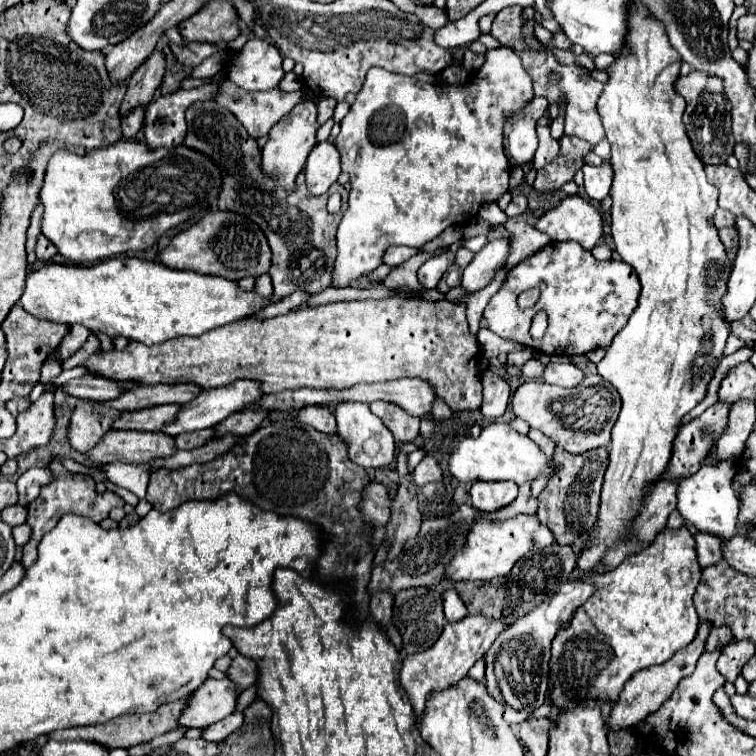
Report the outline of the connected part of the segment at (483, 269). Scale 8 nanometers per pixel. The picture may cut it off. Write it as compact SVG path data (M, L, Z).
M496 238L490 240L474 260L462 272L462 288L468 292L476 292L488 286L496 272L506 266L506 258L510 254L510 238Z

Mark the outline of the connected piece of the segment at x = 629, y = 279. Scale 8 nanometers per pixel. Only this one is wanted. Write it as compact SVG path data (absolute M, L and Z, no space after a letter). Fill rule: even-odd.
M550 242L508 272L502 288L490 298L484 318L488 328L500 338L532 346L544 354L588 354L596 348L610 346L612 338L624 328L636 308L638 294L640 280L626 262L600 262L578 242ZM530 288L540 290L540 300L534 308L520 310L516 298ZM542 308L548 312L548 330L540 340L534 340L528 330L532 316Z

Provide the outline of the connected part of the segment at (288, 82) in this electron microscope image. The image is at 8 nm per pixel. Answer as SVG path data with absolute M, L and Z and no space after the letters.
M288 72L282 80L280 80L280 90L284 90L284 92L296 92L296 90L300 90L304 84L300 82L300 78L294 74L294 72Z

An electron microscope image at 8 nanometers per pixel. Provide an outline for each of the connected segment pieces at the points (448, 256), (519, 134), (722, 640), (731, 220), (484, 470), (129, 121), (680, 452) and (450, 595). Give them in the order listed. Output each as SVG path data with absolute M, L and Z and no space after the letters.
M446 252L446 254L440 254L436 258L430 258L428 262L424 262L420 268L418 268L418 282L432 290L438 286L442 274L446 272L446 268L454 262L454 254L452 252Z
M536 96L522 112L514 114L504 126L504 152L510 166L522 166L534 158L538 138L536 120L546 112L548 98Z
M724 626L724 628L712 628L710 636L708 636L708 642L706 642L706 652L712 652L712 650L718 650L722 646L728 646L732 640L732 632Z
M718 208L716 216L714 216L714 224L716 224L716 228L724 228L724 226L736 228L736 216L732 212L728 212L728 210Z
M502 422L484 426L478 438L464 436L458 442L458 448L452 450L448 464L452 476L456 476L464 484L476 480L512 480L522 486L524 482L534 482L540 476L546 476L550 480L556 476L558 470L554 458L548 458L534 440L530 440L526 434L516 432L514 428L510 428L510 424Z
M136 106L122 118L122 132L126 138L134 138L138 130L142 128L142 118L144 118L144 106Z
M716 402L714 406L710 406L704 414L700 414L698 418L694 418L692 422L684 424L678 430L678 436L674 440L674 450L672 450L672 460L670 466L664 474L664 478L686 478L696 474L696 470L700 470L700 466L706 464L708 454L712 452L712 448L716 448L716 442L722 438L722 434L728 430L728 416L730 416L730 406Z
M446 590L444 592L444 616L448 622L460 622L462 618L468 616L464 602L456 594L456 590Z

